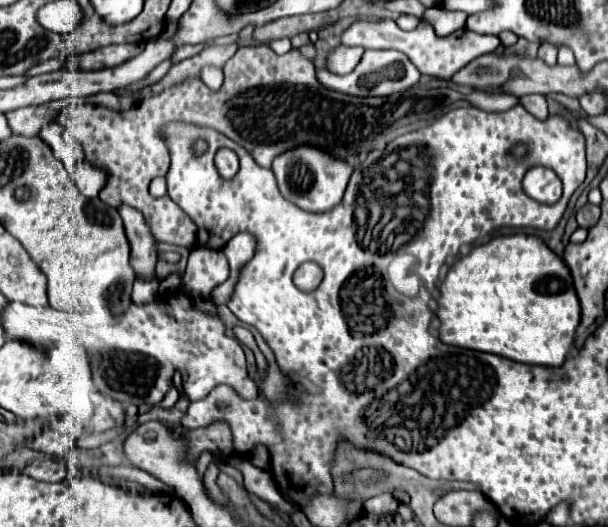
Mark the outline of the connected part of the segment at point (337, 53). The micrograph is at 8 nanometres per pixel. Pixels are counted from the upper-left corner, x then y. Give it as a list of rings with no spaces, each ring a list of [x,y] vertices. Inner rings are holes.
[[[337,45],[327,55],[327,71],[333,71],[335,75],[345,75],[345,73],[353,71],[353,67],[361,61],[363,51],[365,51],[363,47]]]

